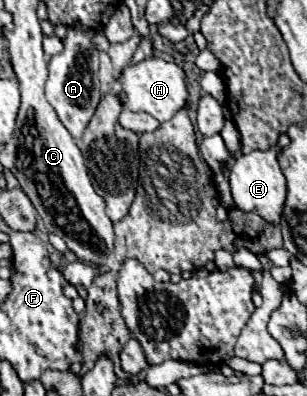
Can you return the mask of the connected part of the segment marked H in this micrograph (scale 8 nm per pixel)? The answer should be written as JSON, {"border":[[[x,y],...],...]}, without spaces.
{"border":[[[161,58],[143,60],[141,64],[129,64],[121,74],[121,96],[125,96],[127,108],[133,112],[145,112],[157,118],[159,122],[167,122],[175,116],[177,110],[187,106],[187,76],[185,70],[175,62],[165,62]]]}

